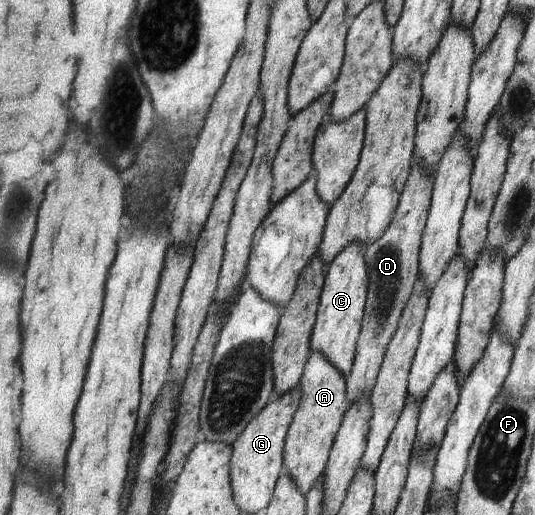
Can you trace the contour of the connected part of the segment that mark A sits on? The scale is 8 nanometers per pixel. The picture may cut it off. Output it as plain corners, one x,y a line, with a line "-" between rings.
317,351
310,353
307,358
297,387
301,389
302,399
286,433
282,469
292,477
298,490
305,496
322,475
328,451
348,403
345,401
345,378

